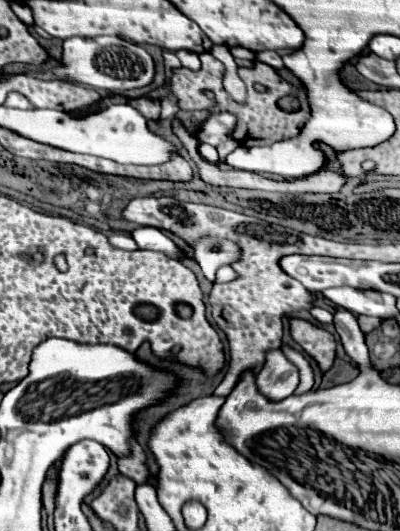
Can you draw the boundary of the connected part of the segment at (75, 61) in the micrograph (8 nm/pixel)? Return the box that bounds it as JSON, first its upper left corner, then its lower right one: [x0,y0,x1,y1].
[52,37,154,93]

